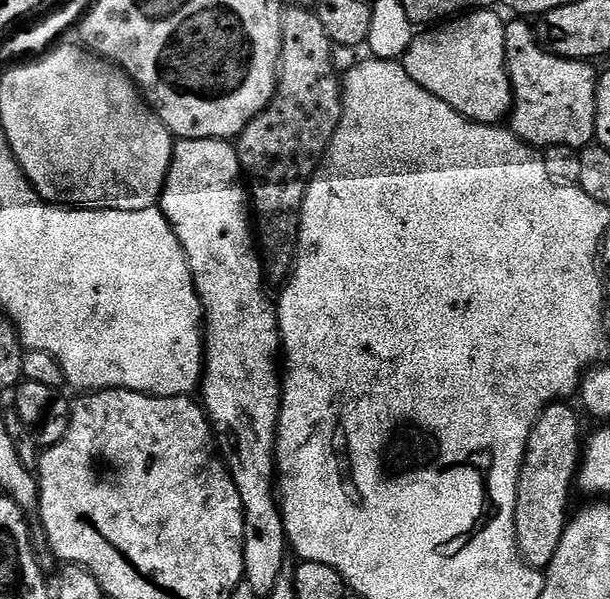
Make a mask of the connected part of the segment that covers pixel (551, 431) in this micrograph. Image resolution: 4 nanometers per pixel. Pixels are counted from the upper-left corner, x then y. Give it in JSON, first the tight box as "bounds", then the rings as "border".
{"bounds":[516,403,580,571],"border":[[[551,403],[542,410],[542,414],[536,419],[536,423],[530,432],[530,438],[526,444],[526,457],[522,461],[522,470],[518,480],[518,494],[516,495],[516,539],[518,540],[518,549],[522,552],[522,559],[532,569],[545,571],[552,563],[556,555],[556,547],[560,547],[560,539],[564,535],[568,524],[568,512],[566,508],[570,505],[570,488],[573,490],[576,485],[576,474],[580,468],[580,445],[578,449],[578,413],[570,406],[570,403]]]}

